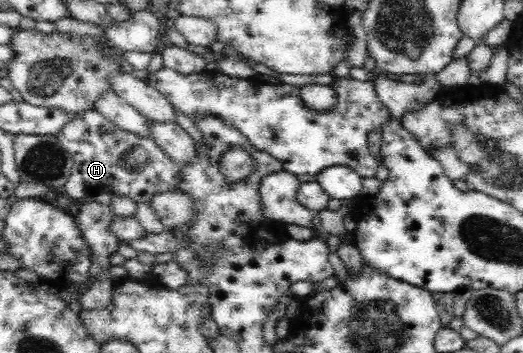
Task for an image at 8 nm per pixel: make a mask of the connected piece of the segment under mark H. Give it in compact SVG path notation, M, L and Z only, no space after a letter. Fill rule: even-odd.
M95 110L80 113L79 117L68 121L56 136L65 150L73 157L70 178L62 188L64 189L63 194L68 198L92 199L99 193L112 193L132 198L132 200L136 200L136 203L149 202L154 195L170 190L176 191L178 183L180 183L178 182L180 179L179 165L172 161L152 138L140 137L122 130Z

